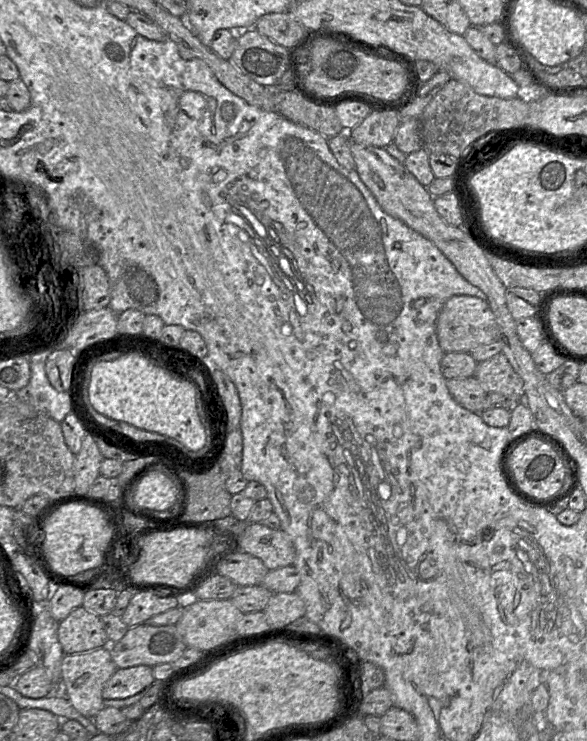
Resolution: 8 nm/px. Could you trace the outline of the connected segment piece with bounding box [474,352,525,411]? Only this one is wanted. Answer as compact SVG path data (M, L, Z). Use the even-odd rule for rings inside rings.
M504 353L478 363L474 376L487 392L497 392L508 399L510 411L512 406L525 402L524 384Z

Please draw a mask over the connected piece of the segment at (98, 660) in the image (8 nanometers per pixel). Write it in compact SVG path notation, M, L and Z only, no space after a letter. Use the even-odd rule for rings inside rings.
M110 645L81 654L65 655L61 663L63 694L83 716L93 719L103 708L102 692L117 667L110 654Z

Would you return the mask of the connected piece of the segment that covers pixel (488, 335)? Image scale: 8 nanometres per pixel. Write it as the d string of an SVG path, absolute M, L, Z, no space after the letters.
M470 295L450 297L437 317L437 337L445 353L471 352L481 345L498 339L498 325L487 300Z

